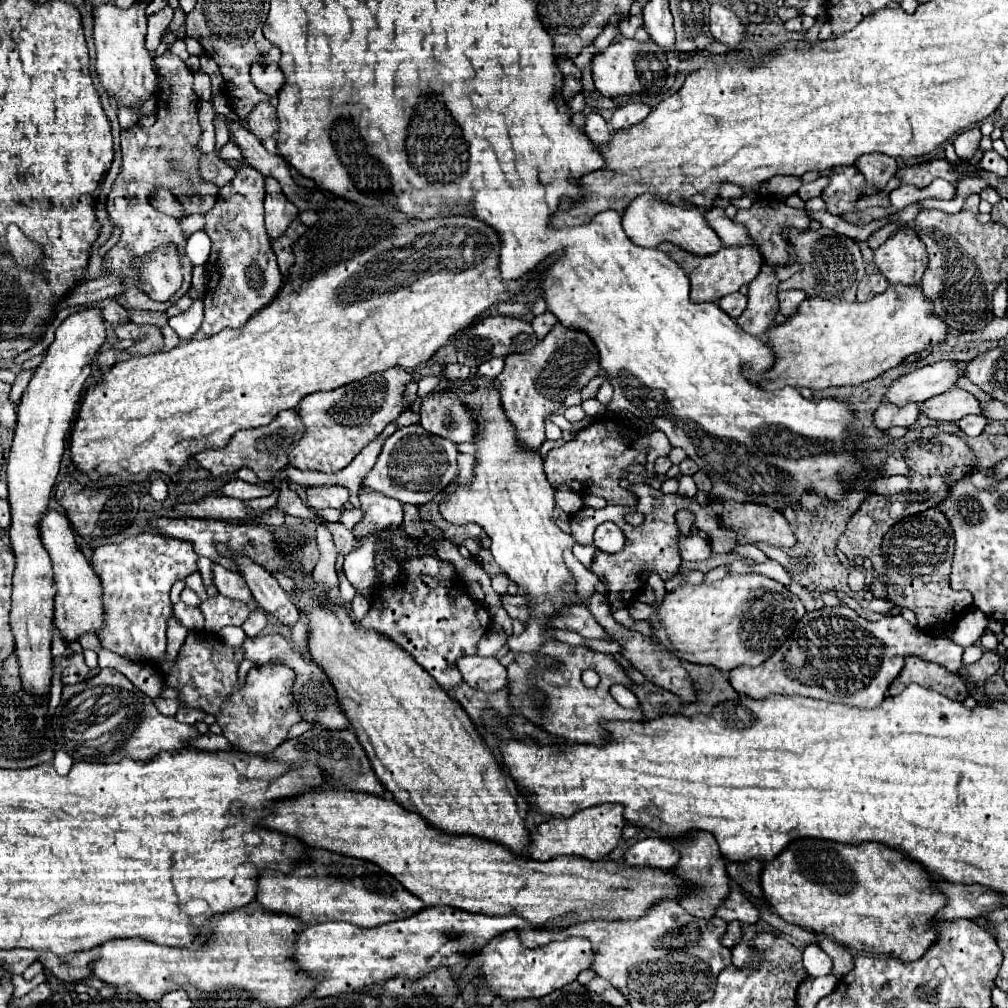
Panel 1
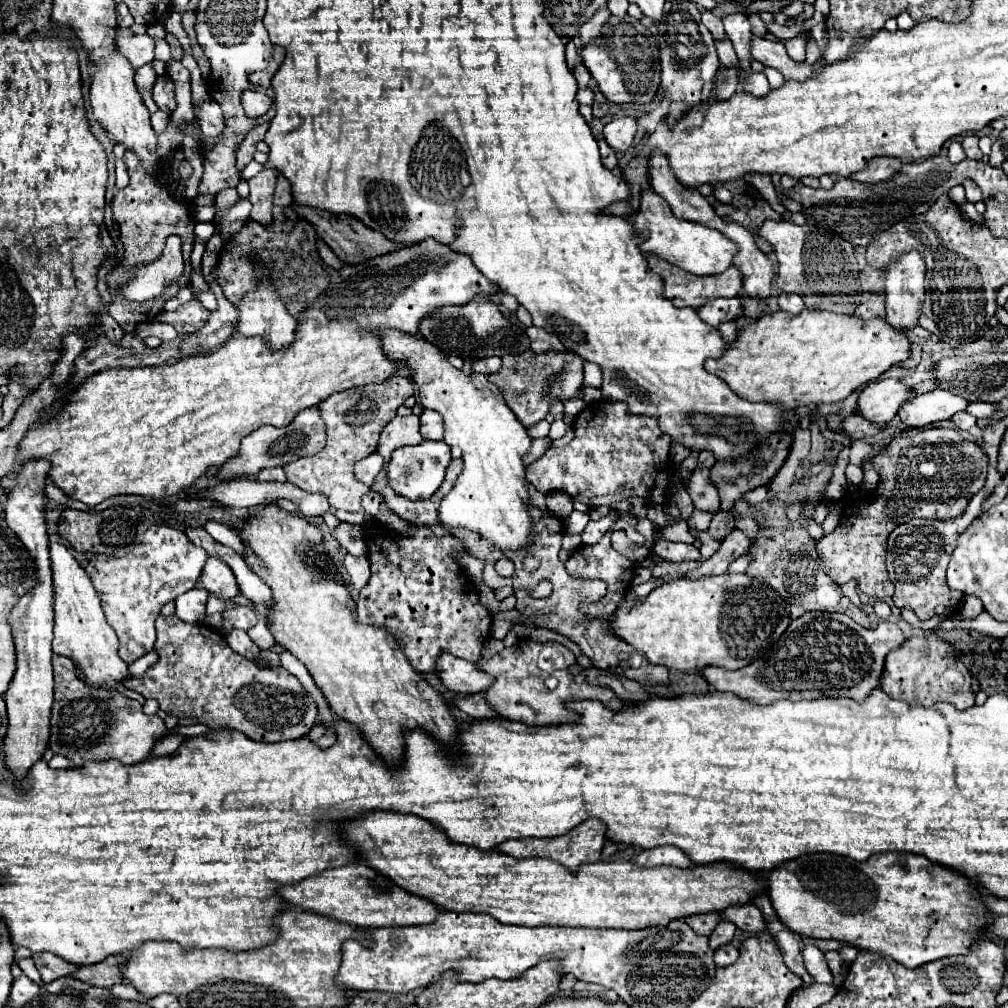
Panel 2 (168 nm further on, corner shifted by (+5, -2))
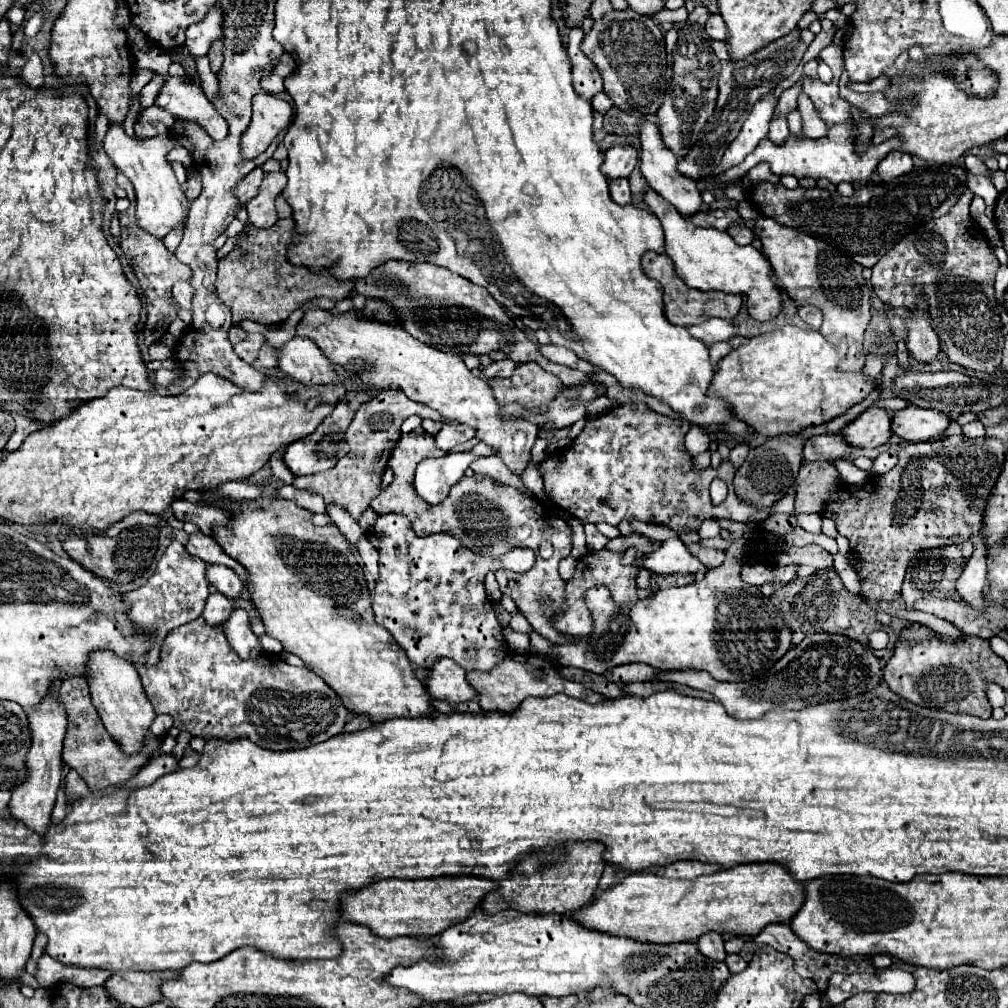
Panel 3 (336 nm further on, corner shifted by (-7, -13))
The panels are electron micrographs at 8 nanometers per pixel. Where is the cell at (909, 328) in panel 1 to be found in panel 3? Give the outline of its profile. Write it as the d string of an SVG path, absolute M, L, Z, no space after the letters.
M785 325L773 333L751 337L745 345L739 345L725 359L721 359L719 369L709 387L709 395L717 395L729 401L733 413L741 421L755 427L755 431L765 437L781 433L797 433L805 427L819 425L835 419L837 415L843 415L849 407L861 403L873 389L881 385L879 379L869 379L863 371L857 373L839 371L837 365L839 361L845 359L845 355L847 355L845 339L841 339L839 345L833 345L819 331L807 331L793 325Z

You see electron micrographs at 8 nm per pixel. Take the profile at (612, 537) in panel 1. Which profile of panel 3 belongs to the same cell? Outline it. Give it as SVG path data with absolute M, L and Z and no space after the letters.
M585 523L583 527L585 527L585 535L587 535L587 549L589 549L591 553L597 553L597 551L605 549L605 545L609 543L609 539L603 537L603 535L595 529L595 525Z

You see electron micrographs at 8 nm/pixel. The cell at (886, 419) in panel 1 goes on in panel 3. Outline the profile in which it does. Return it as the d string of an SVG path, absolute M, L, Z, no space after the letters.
M817 435L805 443L805 459L807 461L835 461L847 457L853 447L843 439L843 435Z

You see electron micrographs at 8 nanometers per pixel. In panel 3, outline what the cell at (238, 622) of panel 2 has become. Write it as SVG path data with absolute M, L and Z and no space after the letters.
M263 633L263 635L259 635L259 643L263 645L263 649L265 649L267 653L275 653L275 655L279 655L279 653L283 651L283 647L281 647L281 643L279 643L279 641L275 641L273 637L269 637L267 633Z

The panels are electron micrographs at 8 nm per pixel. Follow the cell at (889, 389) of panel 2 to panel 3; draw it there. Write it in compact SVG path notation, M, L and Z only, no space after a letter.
M869 407L843 429L843 437L853 447L879 447L893 435L891 413L881 407Z

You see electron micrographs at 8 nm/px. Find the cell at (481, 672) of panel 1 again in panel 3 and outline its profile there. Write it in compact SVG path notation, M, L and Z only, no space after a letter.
M441 659L431 667L427 691L433 699L443 699L447 703L463 703L479 695L469 685L467 671L453 659Z

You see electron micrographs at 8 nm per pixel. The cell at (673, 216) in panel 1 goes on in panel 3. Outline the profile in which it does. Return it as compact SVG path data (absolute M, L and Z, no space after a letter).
M649 189L645 193L645 203L649 205L649 209L659 217L659 221L663 223L665 229L665 253L671 257L673 265L675 265L675 273L693 289L701 289L701 291L723 291L723 293L741 293L747 297L747 309L749 315L759 319L759 321L769 321L773 319L779 311L781 311L781 295L777 285L771 281L771 267L769 261L751 245L737 245L725 231L717 231L715 227L697 227L693 225L689 219L681 217L679 211L667 203L661 195L657 195L653 189Z

